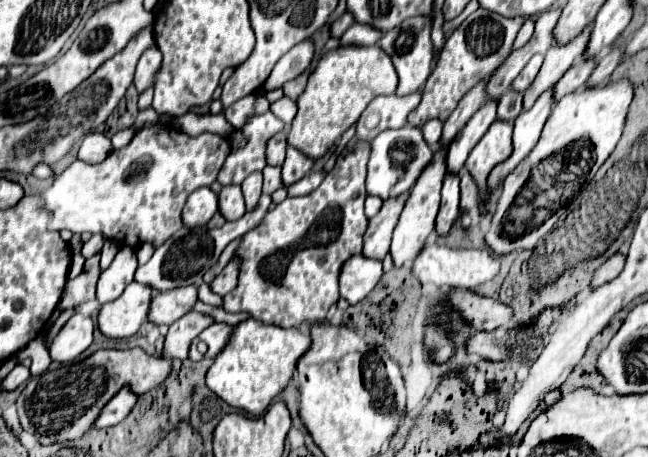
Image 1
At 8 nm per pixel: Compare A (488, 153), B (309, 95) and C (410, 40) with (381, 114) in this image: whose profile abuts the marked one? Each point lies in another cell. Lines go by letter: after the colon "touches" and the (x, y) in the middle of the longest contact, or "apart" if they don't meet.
A: apart
B: touches (370, 101)
C: touches (408, 93)

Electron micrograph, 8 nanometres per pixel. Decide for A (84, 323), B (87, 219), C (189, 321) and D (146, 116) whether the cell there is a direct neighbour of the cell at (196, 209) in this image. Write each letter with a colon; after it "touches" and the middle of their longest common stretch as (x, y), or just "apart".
A: apart
B: touches (185, 202)
C: apart
D: apart

